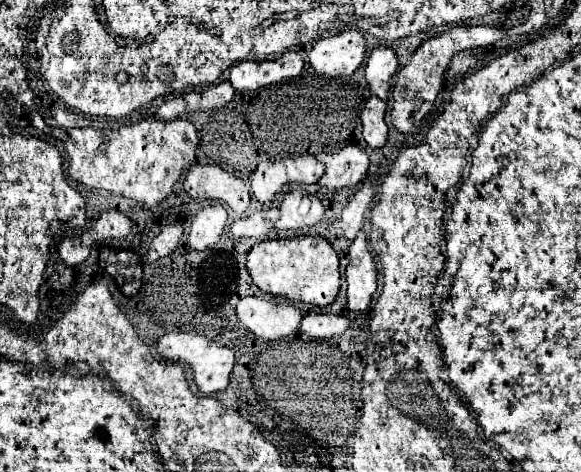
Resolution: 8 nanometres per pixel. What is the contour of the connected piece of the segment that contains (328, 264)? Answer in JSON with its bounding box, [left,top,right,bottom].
[246,235,340,307]

